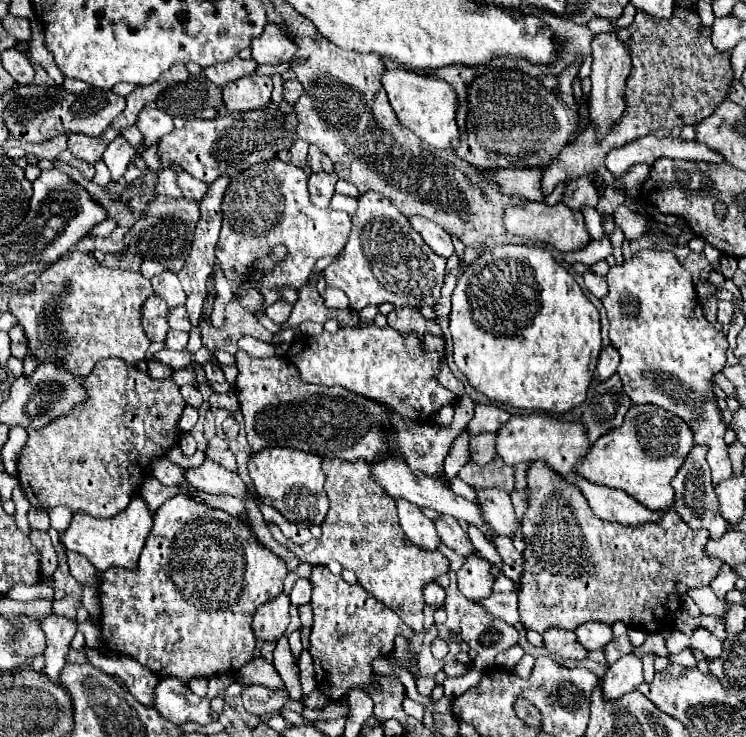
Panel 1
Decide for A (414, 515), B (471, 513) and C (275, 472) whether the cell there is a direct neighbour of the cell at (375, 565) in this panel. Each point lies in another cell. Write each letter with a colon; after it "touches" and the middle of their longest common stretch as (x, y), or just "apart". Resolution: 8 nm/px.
A: touches (405, 533)
B: touches (380, 484)
C: touches (325, 491)

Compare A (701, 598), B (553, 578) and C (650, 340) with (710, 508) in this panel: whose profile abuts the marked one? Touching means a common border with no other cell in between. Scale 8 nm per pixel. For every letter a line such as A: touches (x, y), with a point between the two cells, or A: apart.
A: apart
B: touches (690, 526)
C: touches (707, 461)

